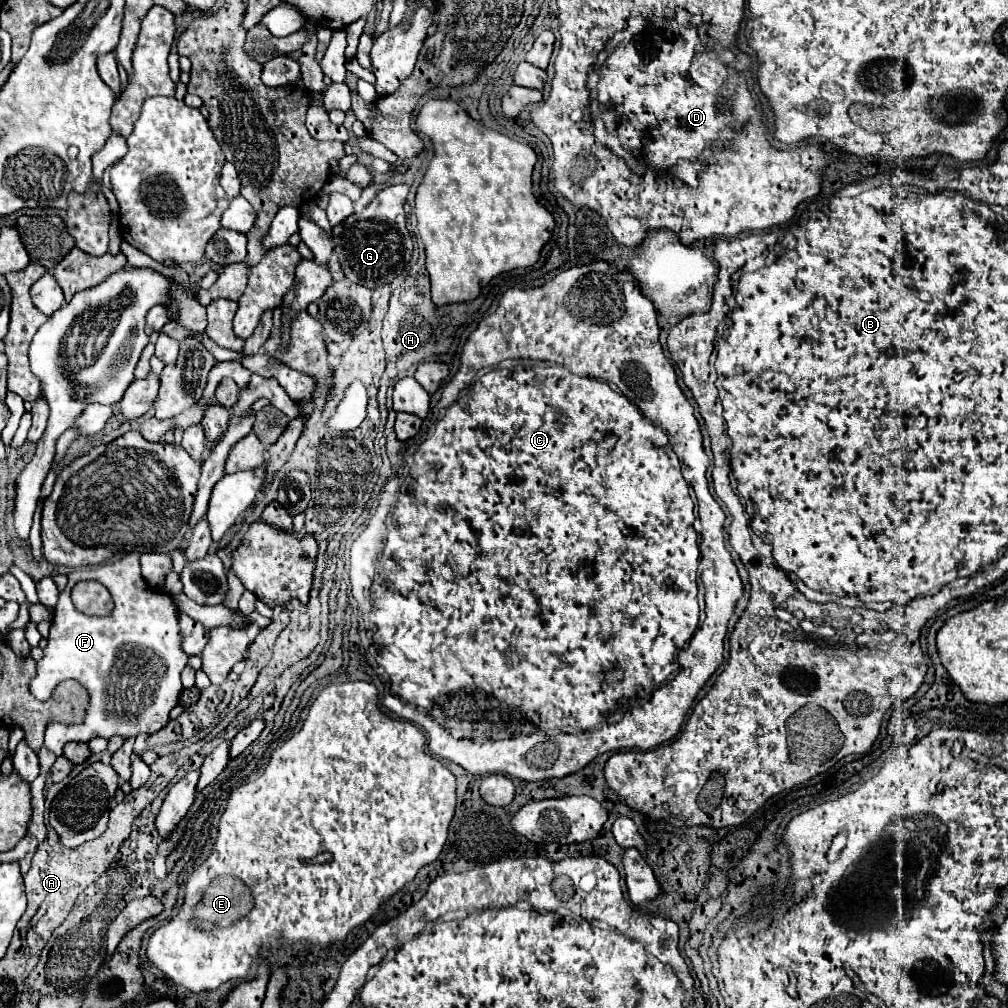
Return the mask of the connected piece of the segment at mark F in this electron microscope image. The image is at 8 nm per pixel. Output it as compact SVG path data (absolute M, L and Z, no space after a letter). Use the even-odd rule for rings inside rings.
M127 553L125 557L117 561L107 561L103 565L85 567L71 571L67 587L59 593L59 601L55 605L55 617L51 621L51 633L49 633L49 645L43 649L43 659L37 663L37 677L30 683L30 691L38 700L48 700L53 689L59 681L65 679L77 679L83 687L89 689L91 701L89 709L93 713L87 713L85 721L79 725L63 725L63 723L49 723L45 731L45 747L53 751L55 755L61 755L65 743L69 741L83 741L87 743L93 737L131 737L141 733L155 733L169 721L169 711L177 705L181 685L181 671L187 665L187 655L181 649L179 639L179 623L177 623L177 607L173 605L171 597L163 597L157 589L151 589L145 585L139 569L139 553ZM83 579L95 579L99 583L105 583L107 591L113 597L115 609L109 617L89 617L77 611L71 603L71 587Z

